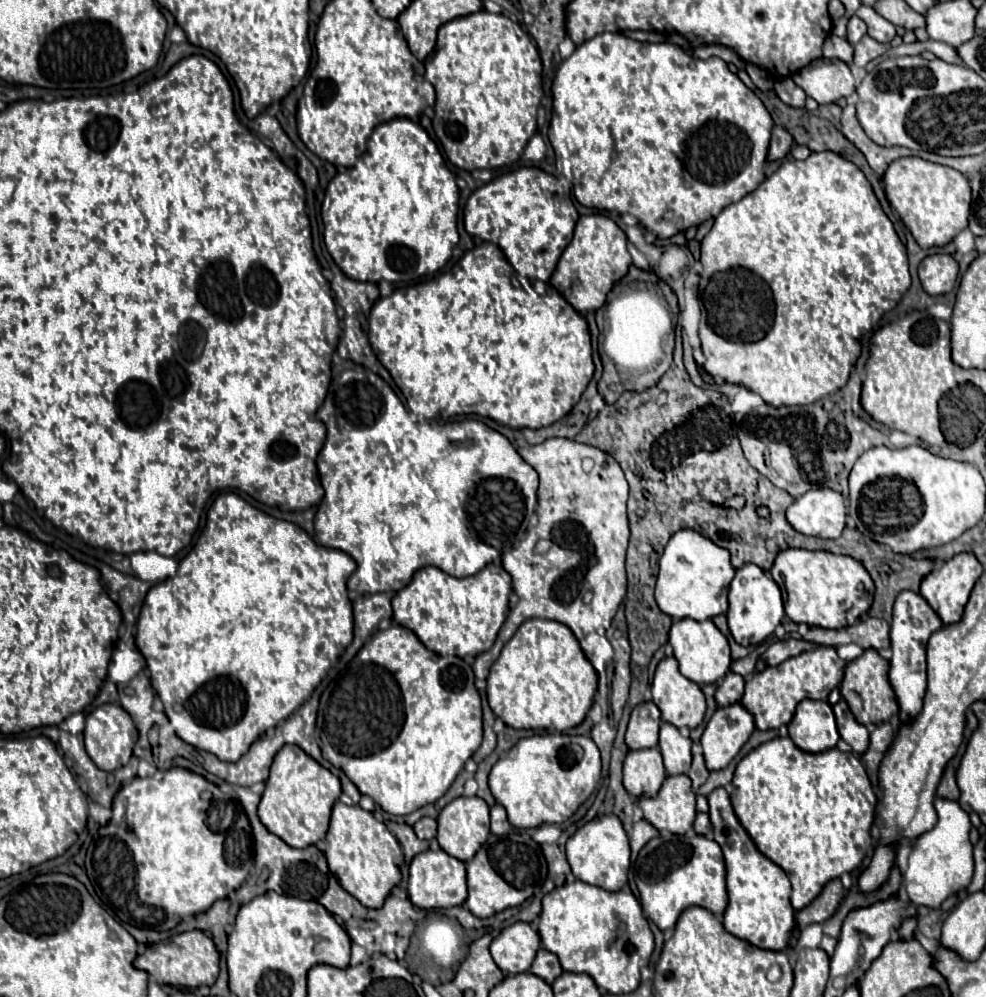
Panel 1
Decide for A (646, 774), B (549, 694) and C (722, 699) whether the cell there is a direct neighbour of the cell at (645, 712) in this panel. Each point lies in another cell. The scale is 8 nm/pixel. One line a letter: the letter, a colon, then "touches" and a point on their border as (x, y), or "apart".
A: touches (643, 747)
B: apart
C: apart

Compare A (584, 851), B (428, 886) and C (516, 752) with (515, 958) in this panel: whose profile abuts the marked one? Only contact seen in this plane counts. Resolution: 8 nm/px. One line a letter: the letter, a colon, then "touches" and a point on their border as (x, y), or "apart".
A: apart
B: apart
C: apart

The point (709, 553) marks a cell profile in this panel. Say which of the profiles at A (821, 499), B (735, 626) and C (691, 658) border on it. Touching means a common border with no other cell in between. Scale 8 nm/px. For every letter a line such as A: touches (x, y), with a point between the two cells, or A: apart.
A: apart
B: touches (728, 590)
C: touches (692, 619)

